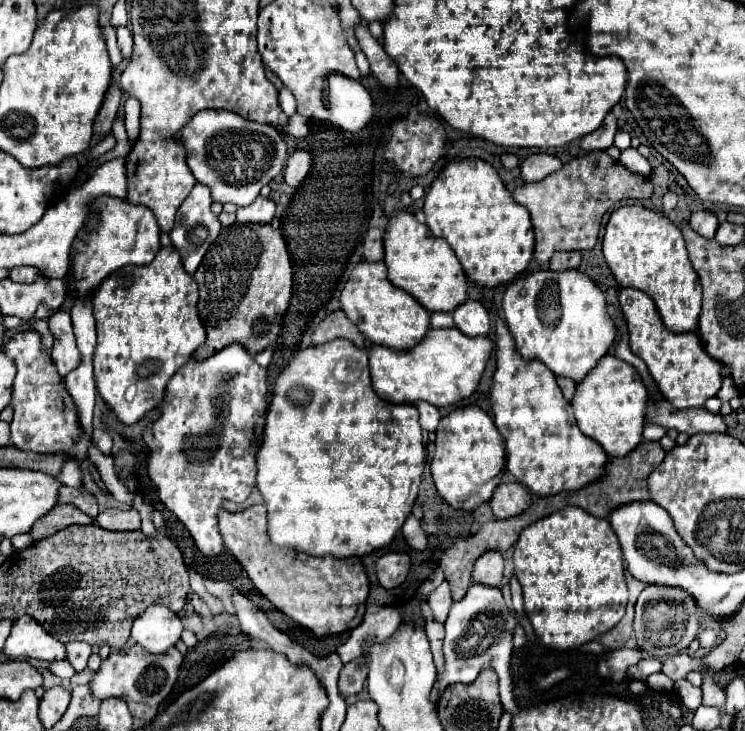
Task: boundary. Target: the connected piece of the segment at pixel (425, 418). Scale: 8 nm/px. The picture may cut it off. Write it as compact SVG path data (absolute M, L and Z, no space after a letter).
M423 401L415 403L415 407L419 409L419 415L421 415L421 419L419 419L421 427L427 429L427 431L435 431L435 429L437 429L437 423L439 423L439 419L441 419L439 409L437 409L435 405L431 405L431 403L423 403Z

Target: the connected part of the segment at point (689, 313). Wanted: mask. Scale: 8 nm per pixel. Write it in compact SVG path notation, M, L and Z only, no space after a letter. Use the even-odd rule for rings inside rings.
M623 205L617 211L613 211L607 221L607 227L605 227L603 255L605 255L605 261L611 269L611 273L615 275L615 279L621 287L639 289L655 301L657 311L669 331L685 333L685 331L697 329L697 319L699 319L699 311L701 311L701 285L695 275L695 269L691 269L691 261L687 257L685 241L683 241L679 227L673 225L663 213L645 209L641 205Z

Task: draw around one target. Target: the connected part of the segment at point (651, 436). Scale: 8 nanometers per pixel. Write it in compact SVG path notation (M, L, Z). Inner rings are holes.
M645 425L645 429L643 429L643 439L645 439L645 441L659 441L665 433L667 433L667 431L665 431L663 427L659 427L659 425Z

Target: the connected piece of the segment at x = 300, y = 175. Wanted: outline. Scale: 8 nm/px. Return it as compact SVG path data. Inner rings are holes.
M295 151L289 155L287 165L283 169L285 183L291 187L299 187L299 183L303 183L309 171L311 171L311 155L307 151Z

